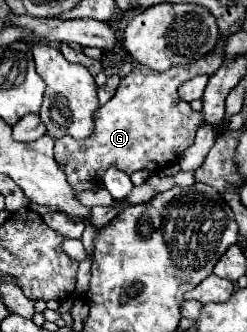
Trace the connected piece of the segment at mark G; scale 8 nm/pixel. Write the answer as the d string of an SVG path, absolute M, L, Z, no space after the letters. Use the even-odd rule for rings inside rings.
M217 45L207 57L203 57L203 61L193 61L187 67L177 65L175 69L169 69L167 73L155 73L143 65L133 67L131 73L127 73L121 79L121 85L119 85L115 97L107 105L103 105L95 111L95 131L91 137L80 141L77 139L55 141L55 161L67 173L69 185L75 187L75 191L97 189L101 185L101 177L109 165L117 165L121 171L131 175L141 169L149 169L149 171L157 173L157 171L173 165L175 161L179 161L179 157L193 143L198 128L205 121L202 112L194 111L189 103L179 98L178 89L187 79L191 79L195 75L213 75L221 67L221 63L223 63L223 47Z

